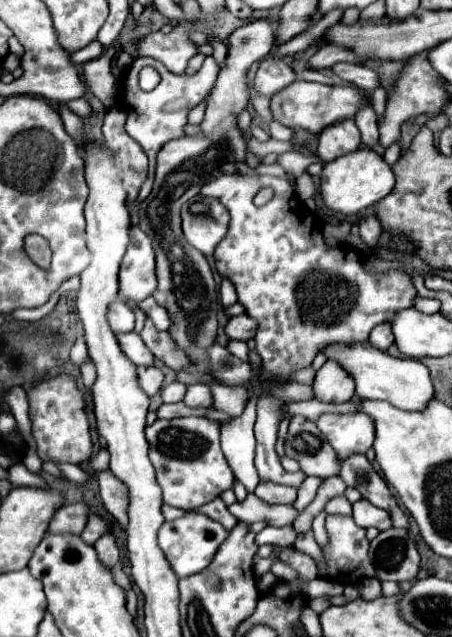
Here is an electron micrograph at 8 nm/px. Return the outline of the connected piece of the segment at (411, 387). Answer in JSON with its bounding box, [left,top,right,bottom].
[323,341,433,411]

